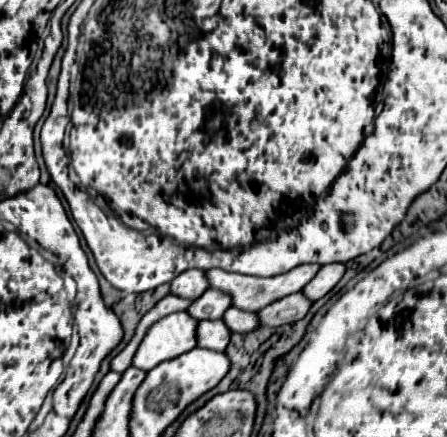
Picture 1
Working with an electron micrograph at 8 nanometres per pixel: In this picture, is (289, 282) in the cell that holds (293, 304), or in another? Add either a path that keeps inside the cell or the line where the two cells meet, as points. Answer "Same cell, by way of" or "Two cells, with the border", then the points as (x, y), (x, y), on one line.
Two cells, with the border (258, 313), (263, 308), (269, 307), (269, 304), (273, 304), (273, 302), (277, 302), (281, 298), (286, 298), (289, 294), (303, 291)

